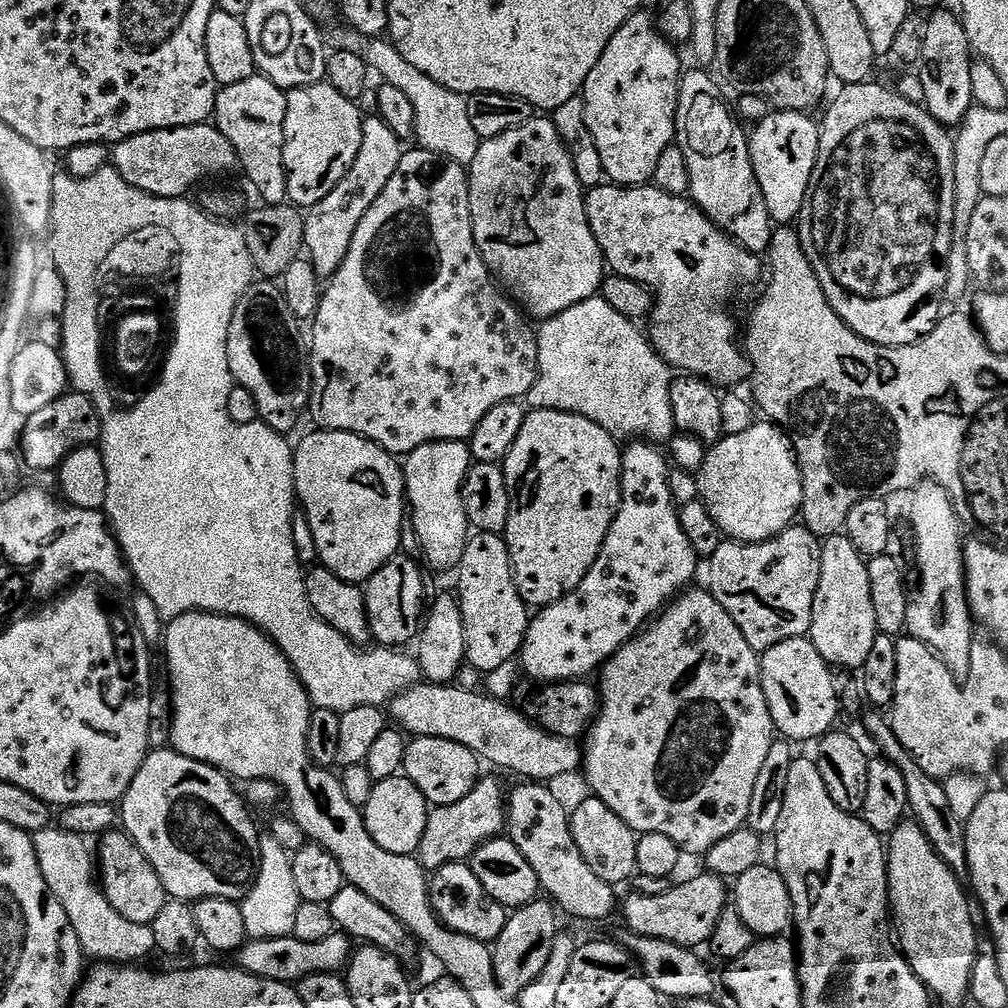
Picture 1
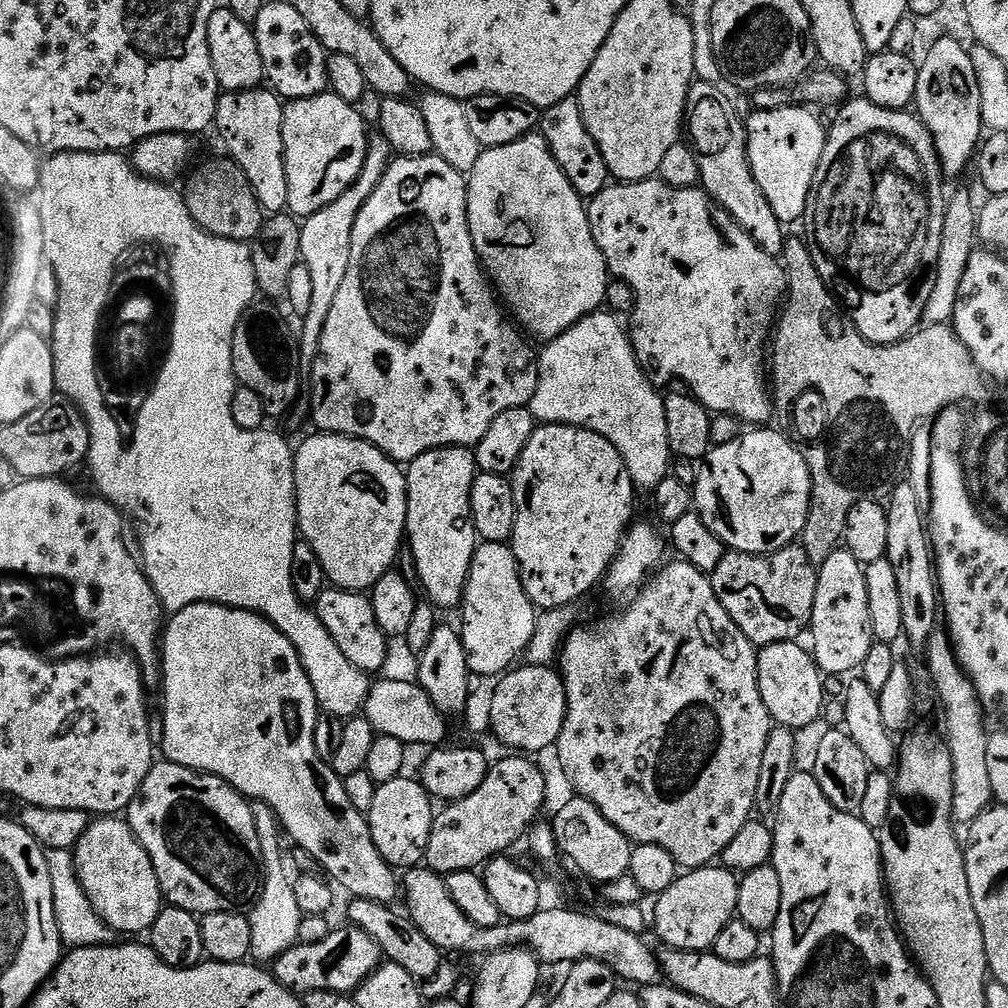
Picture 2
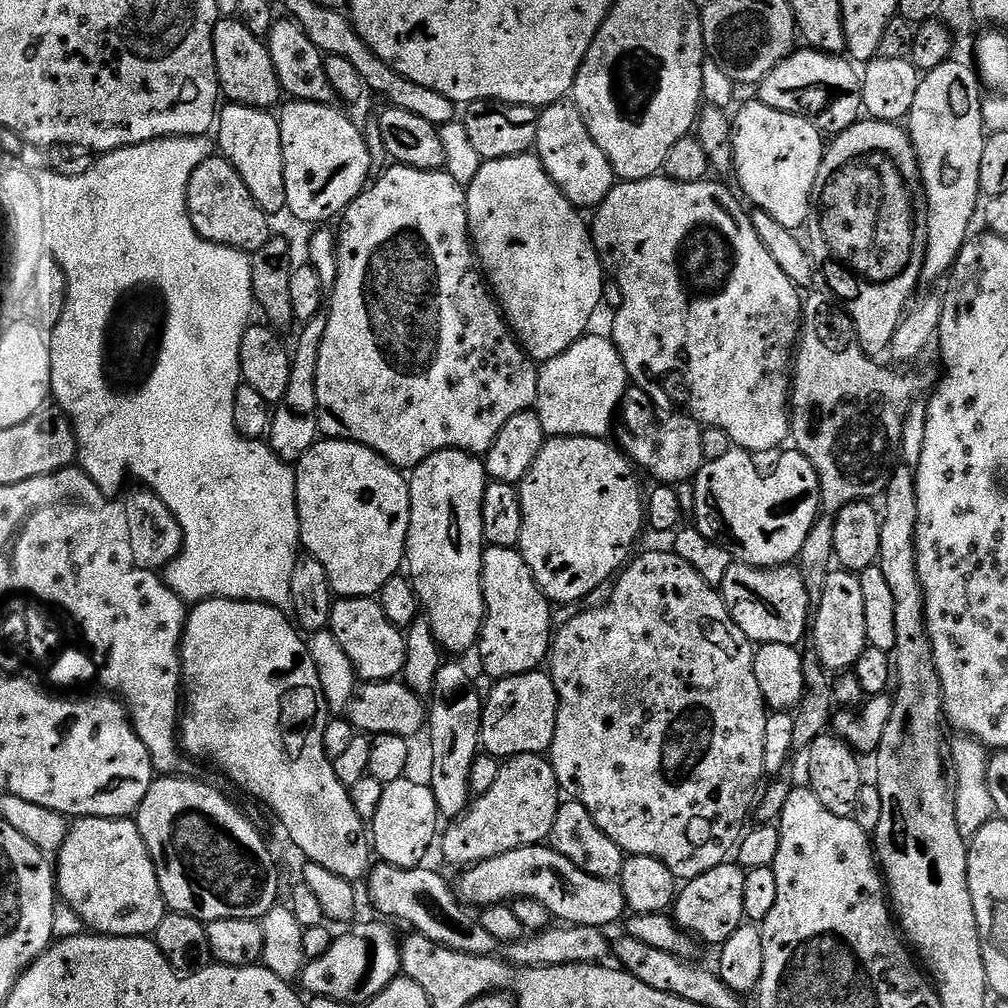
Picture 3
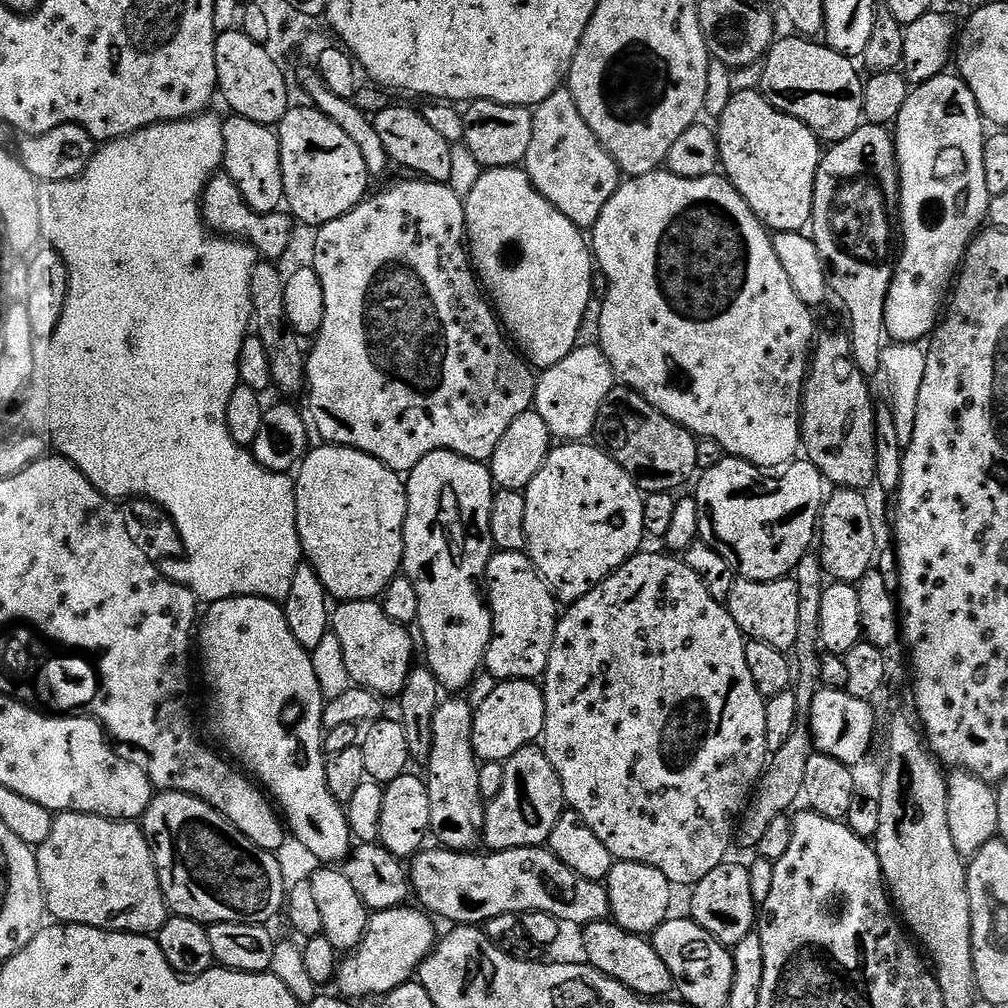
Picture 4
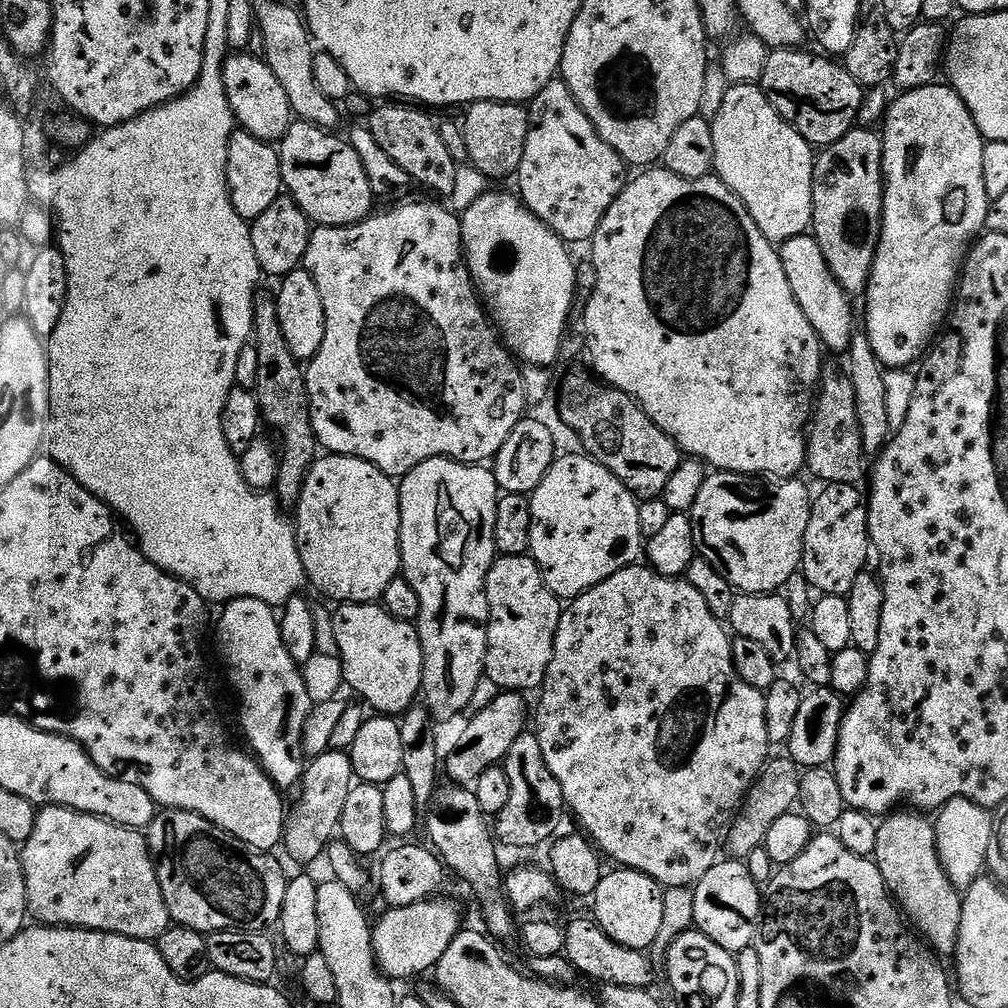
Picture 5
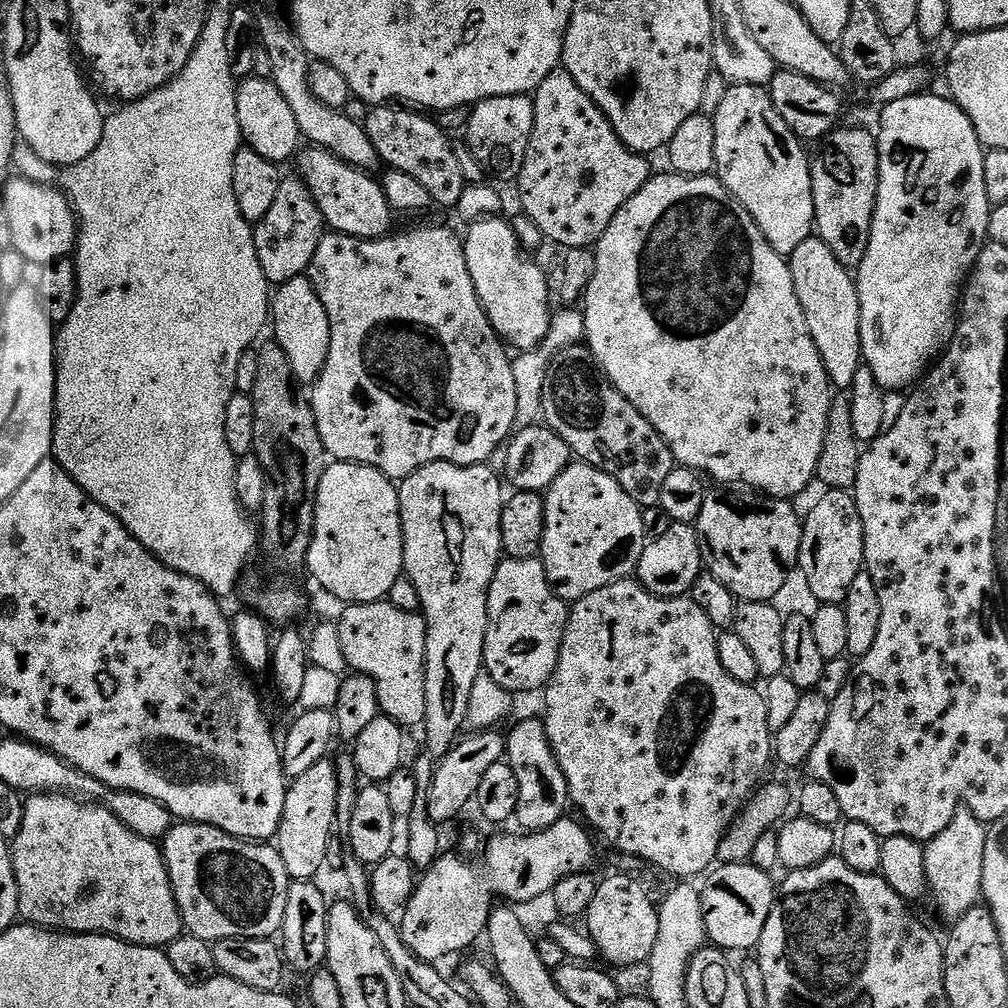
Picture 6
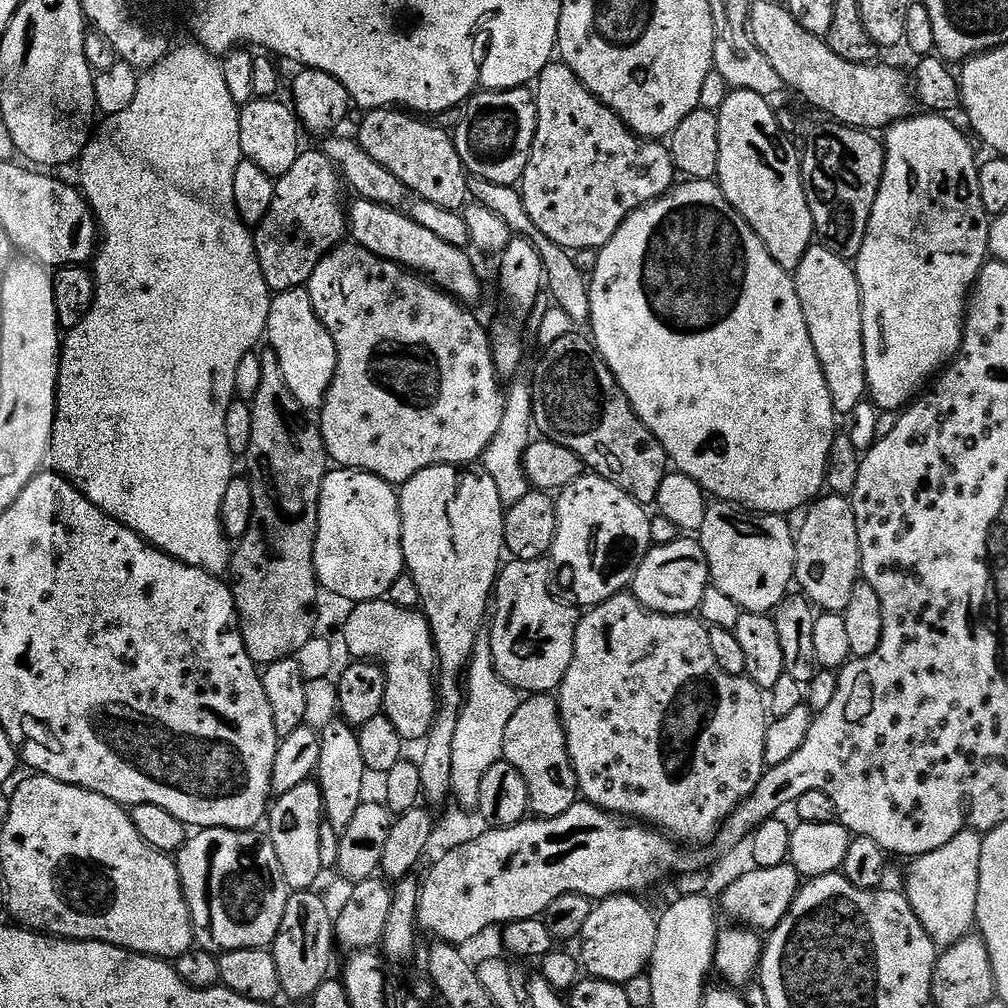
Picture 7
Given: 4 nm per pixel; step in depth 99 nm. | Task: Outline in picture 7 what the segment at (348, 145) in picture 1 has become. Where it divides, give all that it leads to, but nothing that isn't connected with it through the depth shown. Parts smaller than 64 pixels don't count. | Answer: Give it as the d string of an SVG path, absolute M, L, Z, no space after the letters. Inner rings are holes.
M359 198L353 199L347 209L348 230L351 239L360 244L366 250L378 254L384 260L389 260L409 272L419 274L427 278L448 295L460 301L465 306L472 303L480 296L480 276L472 265L469 254L463 248L450 246L450 242L442 242L438 234L425 230L418 226L418 222L412 220L411 215L403 211L378 206L374 202L366 202Z

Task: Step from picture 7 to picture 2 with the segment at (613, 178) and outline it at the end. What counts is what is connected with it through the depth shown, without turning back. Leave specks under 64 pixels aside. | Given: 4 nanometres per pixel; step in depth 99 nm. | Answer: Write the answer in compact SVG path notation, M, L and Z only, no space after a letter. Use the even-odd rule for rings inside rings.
M570 95L562 102L543 109L538 132L546 138L554 154L554 162L562 166L562 174L570 178L570 186L574 186L574 190L578 190L580 196L591 198L608 187L610 177L606 158L602 158L602 150L598 150L598 142L594 142L594 138L590 138L590 130L586 130L580 101L575 95Z

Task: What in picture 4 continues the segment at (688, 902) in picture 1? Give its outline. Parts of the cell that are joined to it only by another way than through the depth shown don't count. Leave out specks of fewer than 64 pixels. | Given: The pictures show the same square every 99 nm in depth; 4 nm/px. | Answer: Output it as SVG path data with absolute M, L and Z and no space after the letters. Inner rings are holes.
M725 862L710 870L710 874L706 874L706 878L702 878L691 889L691 918L725 946L742 942L742 938L753 932L758 924L758 905L754 902L754 894L750 894L748 868L732 863Z

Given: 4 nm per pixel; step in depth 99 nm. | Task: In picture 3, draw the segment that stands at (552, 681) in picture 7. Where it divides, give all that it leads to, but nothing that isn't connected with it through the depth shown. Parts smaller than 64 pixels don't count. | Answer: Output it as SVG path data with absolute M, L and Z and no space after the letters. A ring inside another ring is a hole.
M485 547L482 562L484 625L480 631L480 664L492 678L535 672L549 659L554 625L553 605L542 594L530 566L516 548Z

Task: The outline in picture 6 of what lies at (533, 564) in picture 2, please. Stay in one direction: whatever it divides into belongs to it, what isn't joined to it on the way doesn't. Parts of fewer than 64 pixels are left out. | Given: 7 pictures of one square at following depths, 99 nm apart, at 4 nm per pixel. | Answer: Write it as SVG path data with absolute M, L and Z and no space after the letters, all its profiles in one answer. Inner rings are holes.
M583 462L568 465L548 488L544 496L546 510L546 526L540 547L539 559L544 564L546 578L556 595L565 602L581 600L594 590L602 590L602 586L610 586L619 580L627 580L635 573L638 562L642 558L642 550L646 543L642 526L642 509L618 486L610 474L598 470Z

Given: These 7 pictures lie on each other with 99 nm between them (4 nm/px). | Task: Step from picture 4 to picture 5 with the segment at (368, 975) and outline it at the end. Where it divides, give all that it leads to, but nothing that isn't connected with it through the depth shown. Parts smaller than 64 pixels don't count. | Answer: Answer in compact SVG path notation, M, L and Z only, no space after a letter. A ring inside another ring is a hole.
M433 898L411 904L405 908L389 907L388 913L375 921L372 929L372 945L381 972L393 982L408 980L411 976L431 973L437 962L446 954L446 946L462 931L460 908L452 900Z

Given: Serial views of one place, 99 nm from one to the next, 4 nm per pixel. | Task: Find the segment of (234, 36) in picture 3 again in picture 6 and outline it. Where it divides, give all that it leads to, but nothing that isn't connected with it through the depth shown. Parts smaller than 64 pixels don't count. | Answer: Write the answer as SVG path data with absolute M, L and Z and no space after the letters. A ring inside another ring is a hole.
M255 75L241 79L236 86L236 105L243 143L262 154L262 158L266 158L274 165L284 166L292 155L293 159L301 151L302 137L298 130L298 122L294 119L286 98L282 98L278 86L274 86L271 79Z

